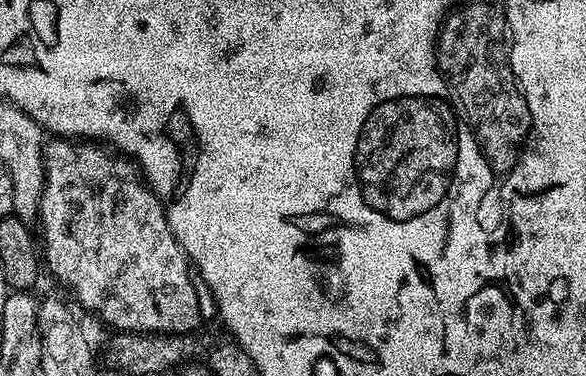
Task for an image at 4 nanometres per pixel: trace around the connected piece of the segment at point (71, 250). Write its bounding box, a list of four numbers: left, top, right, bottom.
[40,139,202,335]

